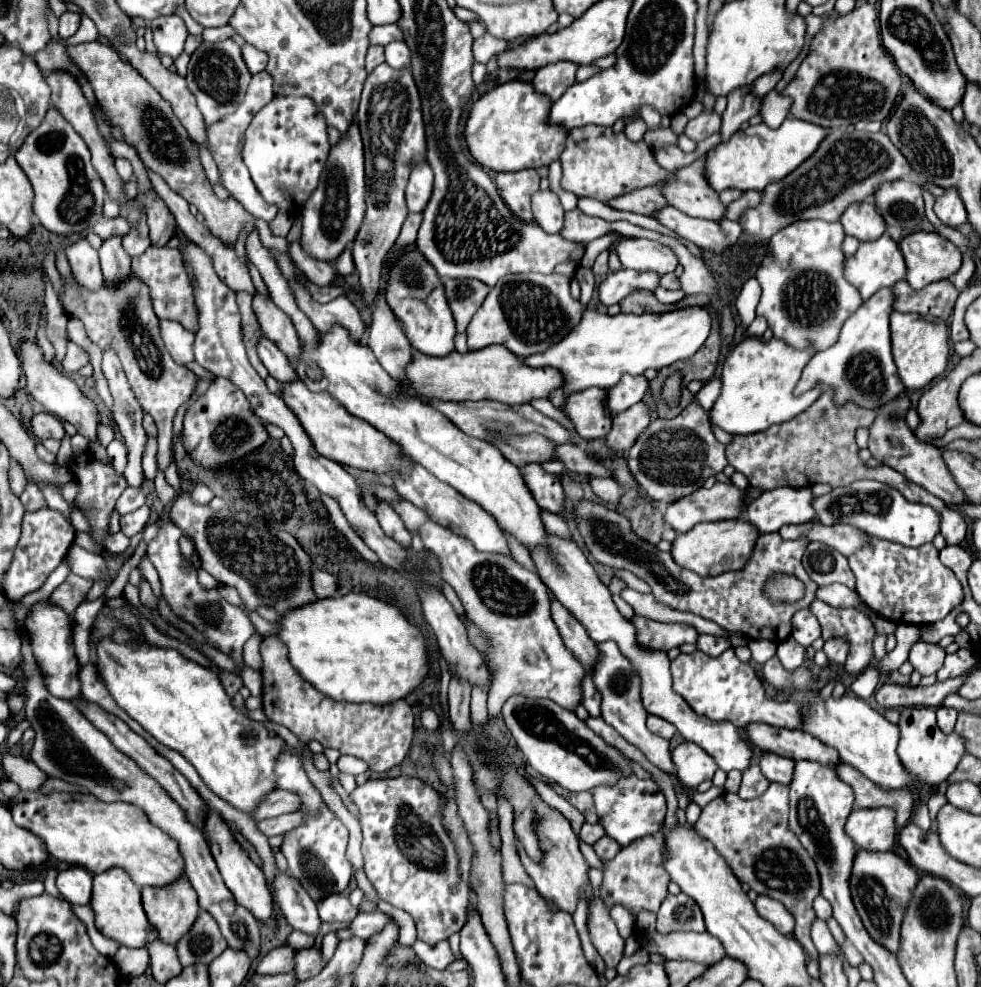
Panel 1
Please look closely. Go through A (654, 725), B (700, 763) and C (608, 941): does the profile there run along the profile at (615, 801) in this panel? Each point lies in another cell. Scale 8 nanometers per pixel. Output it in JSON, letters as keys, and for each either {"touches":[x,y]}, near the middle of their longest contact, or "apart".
{"A":"apart","B":"apart","C":"apart"}

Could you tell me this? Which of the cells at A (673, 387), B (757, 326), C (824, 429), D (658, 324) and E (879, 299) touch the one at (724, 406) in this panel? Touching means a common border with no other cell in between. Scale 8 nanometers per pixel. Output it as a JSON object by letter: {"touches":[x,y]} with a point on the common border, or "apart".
{"A":"apart","B":{"touches":[754,336]},"C":{"touches":[784,421]},"D":"apart","E":{"touches":[800,377]}}

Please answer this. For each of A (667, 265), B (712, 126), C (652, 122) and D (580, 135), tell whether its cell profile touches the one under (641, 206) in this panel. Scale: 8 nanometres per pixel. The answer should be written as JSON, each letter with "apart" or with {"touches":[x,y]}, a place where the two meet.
{"A":"apart","B":"apart","C":"apart","D":{"touches":[634,190]}}

